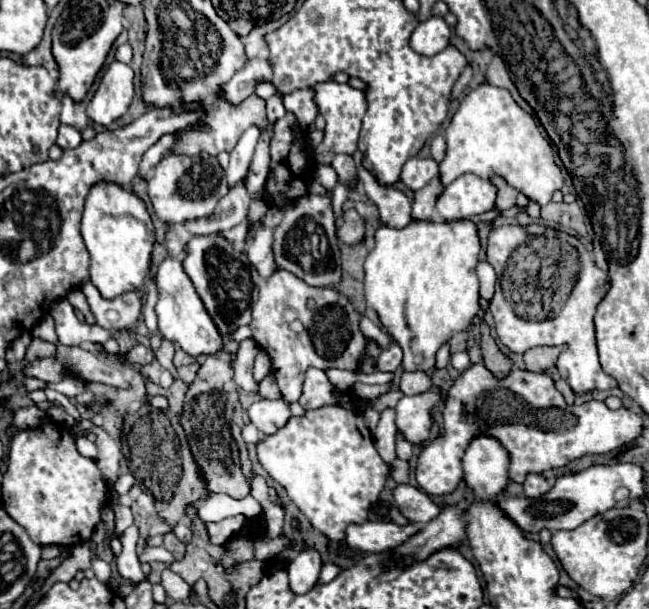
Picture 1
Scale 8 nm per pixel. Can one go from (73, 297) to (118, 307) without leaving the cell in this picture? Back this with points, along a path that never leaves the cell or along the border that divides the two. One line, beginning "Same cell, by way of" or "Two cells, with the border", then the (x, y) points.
Two cells, with the border (81, 288), (82, 293), (86, 295), (86, 299), (88, 299), (88, 305), (90, 305), (90, 309), (92, 309), (92, 313), (96, 318), (96, 324)

